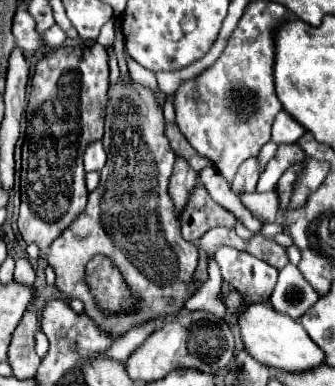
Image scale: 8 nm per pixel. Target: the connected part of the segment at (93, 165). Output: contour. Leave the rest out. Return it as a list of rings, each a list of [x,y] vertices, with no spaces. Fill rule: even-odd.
[[[94,141],[88,145],[84,153],[84,169],[86,171],[100,171],[106,163],[106,153],[102,147],[102,141]]]

